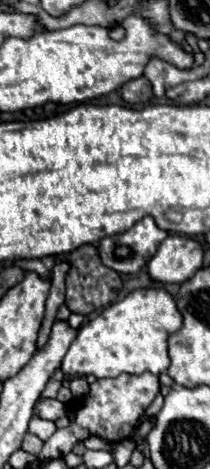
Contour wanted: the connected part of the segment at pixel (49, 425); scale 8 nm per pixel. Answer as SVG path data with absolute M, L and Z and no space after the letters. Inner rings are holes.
M32 417L28 423L28 433L40 437L42 441L46 441L54 431L56 431L56 425L52 421L44 421L40 417Z

